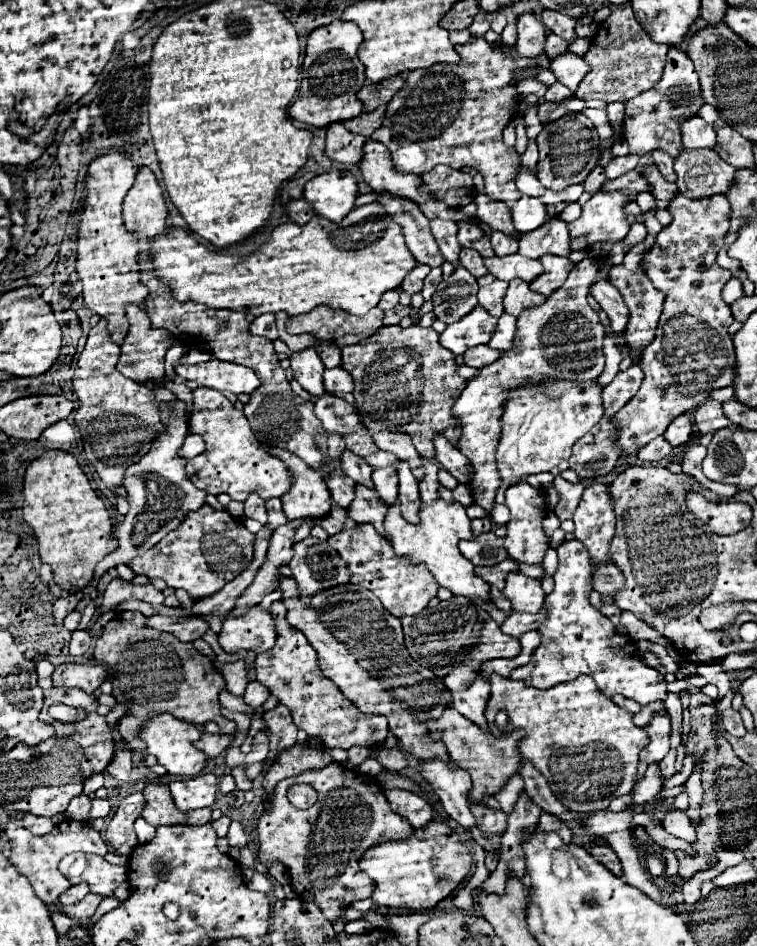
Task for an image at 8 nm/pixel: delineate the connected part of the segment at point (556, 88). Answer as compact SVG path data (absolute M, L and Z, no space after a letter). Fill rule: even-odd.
M555 83L555 85L551 85L549 87L549 91L545 93L545 101L549 101L549 103L561 103L561 101L565 101L565 99L571 99L573 97L573 91L569 91L565 85L561 85L561 83Z

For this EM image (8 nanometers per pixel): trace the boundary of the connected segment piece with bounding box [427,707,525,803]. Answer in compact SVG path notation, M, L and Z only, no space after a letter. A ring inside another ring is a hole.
M447 707L439 719L427 721L427 727L431 729L433 739L445 743L453 763L457 763L457 767L465 769L471 775L473 791L471 791L469 799L473 803L483 803L483 799L493 797L495 793L499 793L503 789L503 785L513 775L519 773L519 767L521 767L519 741L525 739L525 731L521 731L521 729L509 731L509 723L507 723L505 713L497 715L497 727L501 727L505 731L501 737L493 737L493 733L481 731L481 727L477 727L475 723L469 723L469 719L459 715L453 707Z

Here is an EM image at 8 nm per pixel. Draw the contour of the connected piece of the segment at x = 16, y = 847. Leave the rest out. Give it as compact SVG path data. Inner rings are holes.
M63 821L59 825L53 827L51 833L43 835L43 837L37 837L33 835L31 831L23 829L23 827L17 827L15 823L9 823L5 825L5 833L9 837L9 843L11 843L11 855L9 855L9 861L17 867L17 871L21 875L27 875L27 879L31 881L37 897L43 899L43 903L55 903L57 897L67 891L71 887L71 883L65 879L65 875L57 869L59 861L69 855L69 853L75 853L75 851L83 851L83 853L95 853L95 855L107 855L109 853L109 847L107 843L101 839L101 833L95 831L91 827L91 823L83 823L83 821Z

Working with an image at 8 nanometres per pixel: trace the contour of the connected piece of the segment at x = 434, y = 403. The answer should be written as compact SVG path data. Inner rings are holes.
M419 324L407 328L383 325L373 337L363 339L357 345L343 347L341 367L351 373L355 381L355 407L359 415L365 417L363 423L369 431L409 433L419 455L427 459L435 457L433 435L443 435L457 447L461 439L461 421L451 413L451 407L467 387L467 381L459 377L455 355L441 347L439 334L432 327L424 328ZM419 367L421 381L415 381L417 377L413 375L417 375L415 371ZM413 403L417 403L417 419L409 423L409 407L413 407Z

